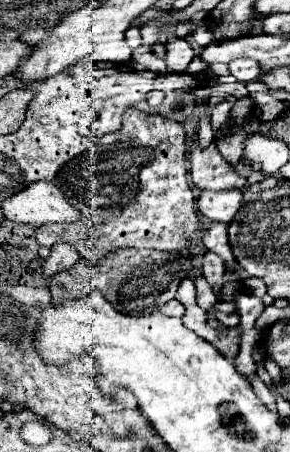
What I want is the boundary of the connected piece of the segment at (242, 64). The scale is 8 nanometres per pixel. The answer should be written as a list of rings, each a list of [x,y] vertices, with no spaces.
[[[235,59],[228,64],[228,67],[231,75],[236,77],[239,82],[253,82],[260,75],[260,65],[254,59]]]

